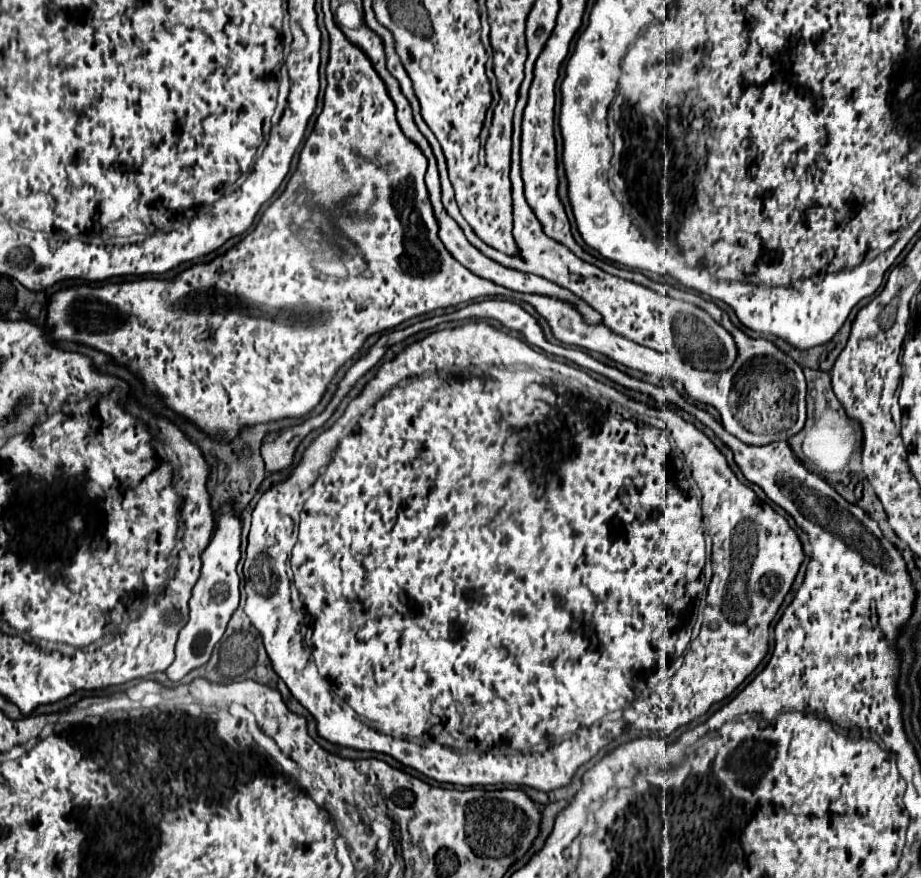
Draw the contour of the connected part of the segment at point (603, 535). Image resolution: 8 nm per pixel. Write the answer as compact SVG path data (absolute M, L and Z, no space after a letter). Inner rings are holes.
M469 322L469 324L463 324L463 326L457 326L457 328L451 328L451 330L439 330L439 332L433 332L433 334L429 334L429 336L427 336L427 338L423 338L423 340L419 340L419 342L415 342L415 344L411 344L411 346L407 346L407 348L405 348L405 350L403 350L403 352L401 352L401 354L399 354L399 356L395 356L395 360L391 360L391 362L385 362L385 364L383 364L383 366L381 366L381 368L379 368L379 372L377 372L377 376L375 376L375 378L373 378L373 380L371 380L371 382L369 382L369 384L367 384L367 386L365 386L365 390L363 390L363 392L361 392L361 396L357 396L357 398L355 398L355 400L353 400L353 402L351 402L351 404L349 404L349 406L347 406L347 410L345 410L345 414L343 414L343 416L341 416L341 418L339 418L339 420L337 420L337 422L335 422L335 424L333 424L333 428L329 428L329 430L327 430L327 432L325 432L325 434L327 434L327 436L329 436L329 440L339 440L339 446L337 446L337 450L335 450L335 454L333 454L333 458L331 458L331 462L329 462L329 466L327 466L327 470L325 470L325 472L323 472L323 474L321 474L321 476L319 476L319 478L317 478L317 482L315 482L315 442L311 442L311 446L309 446L309 448L307 448L307 450L305 450L305 454L303 454L303 460L301 460L301 464L299 464L299 466L297 466L297 468L295 468L295 470L293 470L293 474L291 474L291 478L289 478L289 480L285 480L285 482L281 482L281 484L277 484L277 486L273 486L273 488L271 488L271 490L267 490L267 492L265 492L265 494L263 494L263 496L261 496L261 500L259 500L259 502L257 502L257 506L255 506L255 510L253 510L253 524L251 524L251 532L249 532L249 544L247 544L247 558L245 558L245 566L243 566L243 574L245 574L245 592L247 592L247 604L245 604L245 614L247 614L247 616L249 616L249 620L251 620L251 624L253 624L253 626L255 626L255 628L257 628L257 630L259 630L259 634L261 634L261 638L263 638L263 644L265 644L265 650L267 650L267 654L269 654L269 658L271 658L271 664L273 664L273 670L275 670L275 672L277 672L277 674L279 674L279 676L281 676L281 680L283 680L283 682L285 682L285 684L287 684L287 688L289 688L289 690L291 690L291 694L293 694L293 696L295 696L295 698L297 698L297 702L299 702L299 704L301 704L301 706L303 706L303 708L305 708L305 710L309 710L309 712L311 712L311 714L313 714L313 718L315 718L315 720L317 720L317 730L319 730L319 734L321 734L321 736L323 736L323 738L325 738L325 740L329 740L329 742L333 742L333 744L339 744L339 746L349 746L349 748L355 748L355 750L369 750L369 752L383 752L383 754L389 754L389 756L393 756L393 758L395 758L395 760L399 760L399 762L401 762L401 764L405 764L405 766L411 766L411 768L415 768L415 770L419 770L419 772L421 772L421 774L425 774L425 776L427 776L427 778L433 778L433 780L437 780L437 782L445 782L445 784L457 784L457 786L493 786L493 784L509 784L509 786L513 786L513 784L515 784L515 786L531 786L531 788L537 788L537 790L545 790L545 792L549 792L549 790L555 790L555 788L561 788L561 786L567 786L567 784L569 784L569 780L571 780L571 776L573 776L573 774L575 774L575 770L577 770L577 768L579 768L579 766L581 766L581 764L585 764L585 762L587 762L587 760L591 760L591 758L593 758L593 756L595 756L595 754L597 754L597 752L599 752L599 750L601 750L601 748L603 748L603 746L607 746L607 744L609 744L609 742L611 742L611 738L615 738L615 736L620 736L620 735L621 735L621 734L623 734L623 733L624 733L624 732L625 732L625 731L626 731L626 730L627 730L627 727L628 727L628 731L629 731L629 730L632 730L632 729L634 729L634 728L637 728L637 730L651 730L651 732L655 732L655 734L661 734L661 736L669 736L669 734L671 734L671 732L673 732L673 730L677 730L677 728L679 728L679 726L685 726L685 724L689 724L689 722L691 722L691 720L693 720L693 718L697 718L697 716L703 716L703 714L705 714L705 712L707 712L707 710L709 710L709 706L711 706L711 704L713 704L713 702L719 702L719 700L723 700L723 698L725 698L725 696L729 696L729 694L731 694L731 692L733 692L733 690L735 690L735 688L737 688L737 686L739 686L739 684L741 684L741 682L743 682L743 680L745 680L745 678L747 678L747 676L749 676L749 674L751 674L751 672L753 672L753 670L755 670L755 668L757 668L757 666L759 666L759 662L761 662L761 660L763 660L763 656L765 656L765 652L767 652L767 642L769 642L769 624L771 624L771 620L773 620L773 618L775 618L775 614L777 614L777 610L779 610L779 606L781 606L781 602L783 602L783 598L785 598L785 594L787 594L787 592L789 592L789 588L791 588L791 584L793 584L793 580L795 580L795 576L797 576L797 570L799 570L799 566L801 566L801 562L803 562L803 558L805 558L805 554L803 554L803 548L801 548L801 542L799 542L799 538L797 538L797 534L795 534L795 530L793 530L793 528L791 528L791 526L789 526L789 522L787 522L787 520L785 520L785 518L783 518L783 516L781 516L781 514L777 514L777 512L775 512L775 510L773 510L773 508L771 508L771 506L769 506L769 504L765 504L765 502L761 502L761 500L759 500L759 498L757 498L757 494L755 494L755 492L753 492L753 490L751 490L751 488L749 488L749 486L745 486L745 484L741 484L741 482L739 482L739 480L737 480L737 478L735 478L735 474L733 474L733 472L731 472L731 468L729 468L729 464L727 464L727 460L725 460L725 456L723 456L723 454L721 454L721 452L719 452L719 450L717 450L717 448L715 448L715 444L713 444L713 442L711 442L711 440L709 440L709 438L707 438L707 436L705 436L705 434L703 434L703 432L699 432L699 430L697 430L697 428L695 428L695 426L693 426L693 424L687 424L687 422L683 422L683 418L679 418L679 416L675 416L675 414L671 414L671 416L669 416L669 418L667 418L667 412L661 412L661 416L659 416L659 412L657 412L657 410L649 410L649 408L645 408L645 406L639 406L639 404L633 404L633 402L629 402L629 400L625 400L625 398L623 398L623 396L621 396L621 395L623 395L623 394L622 394L622 393L620 393L620 392L618 392L618 391L617 391L617 390L613 390L613 388L609 388L609 386L608 386L608 385L606 385L606 384L604 384L604 383L602 383L602 382L600 382L600 381L598 381L598 380L596 380L596 379L594 379L594 378L591 378L591 376L590 376L590 375L589 375L589 374L588 374L588 373L587 373L587 371L586 371L586 370L584 370L584 369L582 369L582 368L580 368L580 367L578 367L578 366L574 366L574 365L571 365L571 364L568 364L568 363L565 363L565 362L561 362L561 361L558 361L558 360L555 360L555 359L553 359L553 358L552 358L552 357L550 357L550 356L547 356L547 354L543 354L543 353L541 353L541 352L539 352L539 351L537 351L537 350L536 350L536 349L533 349L533 348L531 348L531 346L527 346L527 344L525 344L525 342L521 342L521 340L519 340L519 338L513 338L513 336L509 336L509 334L505 334L505 332L499 332L499 330L495 330L495 328L493 328L493 326L489 326L489 324L487 324L487 322ZM353 410L359 410L359 418L355 418L355 416L353 416ZM361 418L363 418L363 422L355 422L355 426L351 426L351 434L347 434L347 438L343 438L343 436L345 436L345 428L347 428L347 426L349 426L349 424L351 424L351 422L353 422L353 420L361 420ZM691 474L693 474L693 478L695 478L695 482L697 482L697 486L699 486L699 490L701 490L701 494L703 494L703 514L701 514L701 506L699 506L699 502L695 502L695 494L693 494L693 490L691 490L691 486L689 486L689 476L691 476ZM703 518L707 518L707 530L709 530L709 536L711 536L711 540L713 540L713 578L711 578L711 582L709 582L709 585L708 585L708 586L707 586L707 590L706 590L706 602L705 602L705 607L704 607L704 610L703 610L703 624L701 624L701 632L699 632L699 634L697 634L697 638L693 638L693 640L691 640L691 630L693 630L693 624L695 624L695 620L697 620L697 612L695 612L695 610L697 610L697 600L699 600L699 594L701 594L701 592L703 592L703 588L705 588L705 578L703 578L703 568L705 568L705 558L707 558L707 556L705 556L705 538L703 538L703 534L705 534L705 526L703 526ZM737 552L745 552L745 556L743 556L743 558L735 558L735 556L737 556ZM293 582L295 582L295 586L297 586L297 590L299 590L299 596L301 596L301 602L303 602L303 606L301 606L301 602L299 602L299 600L297 600L297 594L295 594L295 586L293 586ZM303 608L305 608L305 626L307 626L307 632L305 632L305 636L303 636L303 634L301 634L301 632L303 632L303 630L301 630L301 624L303 624ZM689 640L691 640L691 650L689 650L689 652L687 652L687 654L685 654L685 657L684 657L684 656L682 656L682 657L680 657L680 658L679 658L679 656L681 656L681 654L683 654L683 650L685 650L685 648L687 648L687 644L689 644Z

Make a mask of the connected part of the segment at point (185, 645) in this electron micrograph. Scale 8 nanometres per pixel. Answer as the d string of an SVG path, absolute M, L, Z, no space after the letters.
M227 506L219 516L219 522L215 526L215 534L213 534L209 546L201 554L203 568L201 568L201 578L195 584L193 596L189 602L191 616L189 616L189 622L179 632L175 660L165 670L173 682L181 680L187 672L203 666L211 658L211 652L213 652L215 644L221 640L231 614L239 606L239 576L237 576L237 562L239 562L239 554L241 554L239 552L239 536L241 536L241 522L239 522L239 518L231 516L231 506Z

